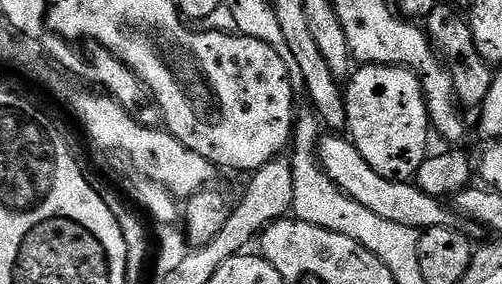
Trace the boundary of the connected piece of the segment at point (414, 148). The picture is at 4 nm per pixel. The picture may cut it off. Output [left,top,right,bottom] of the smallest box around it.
[344,64,431,182]

